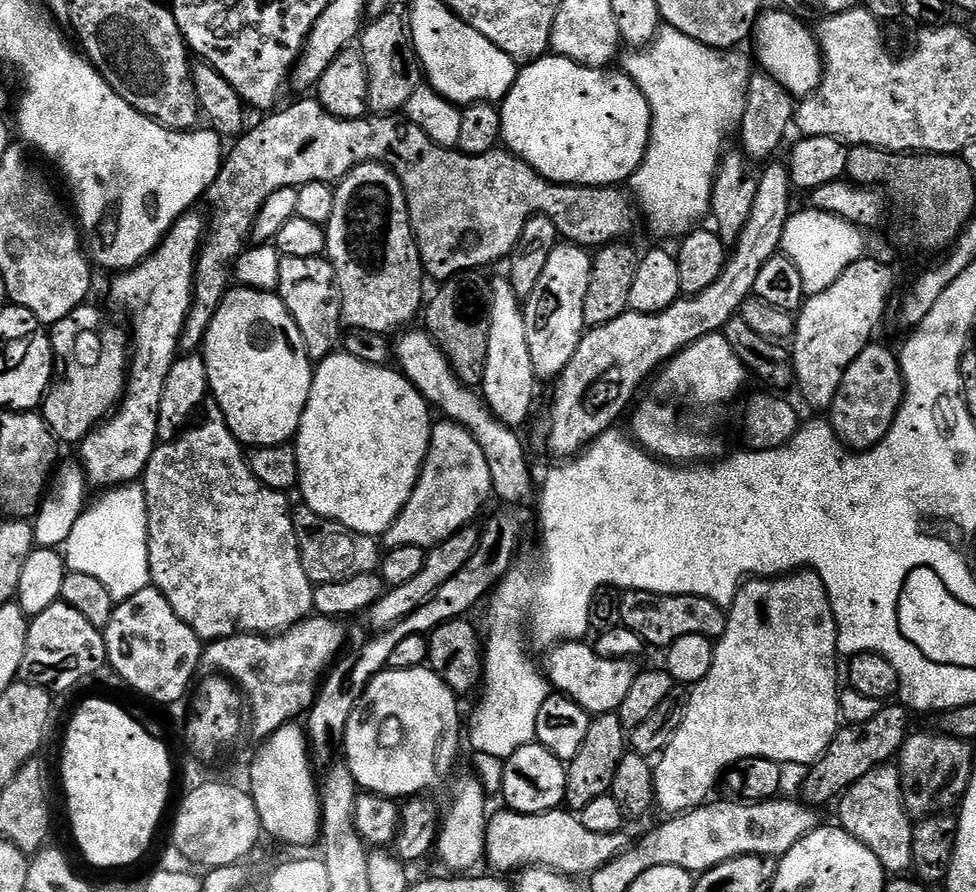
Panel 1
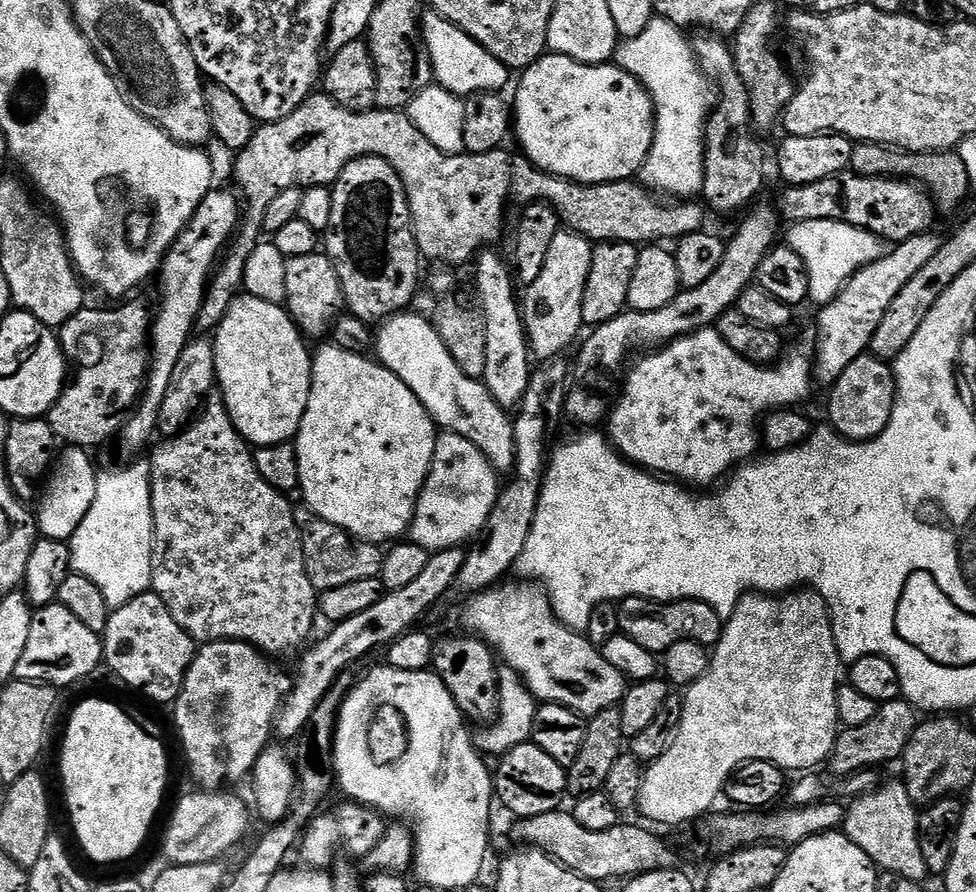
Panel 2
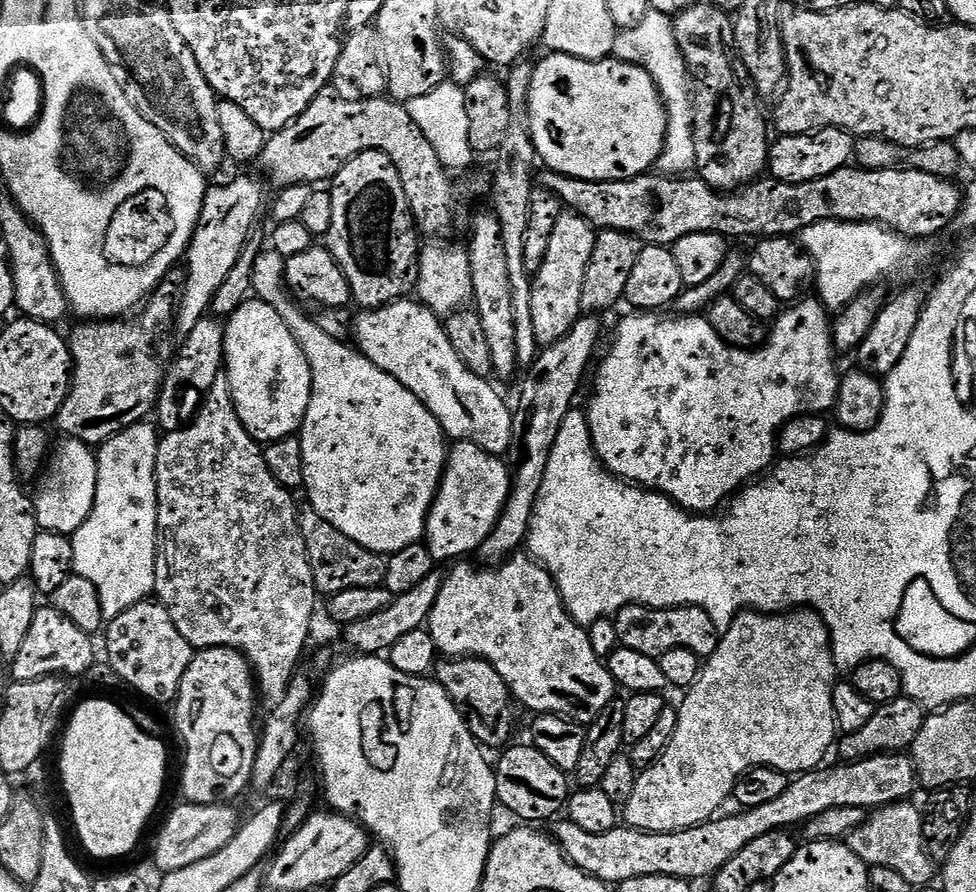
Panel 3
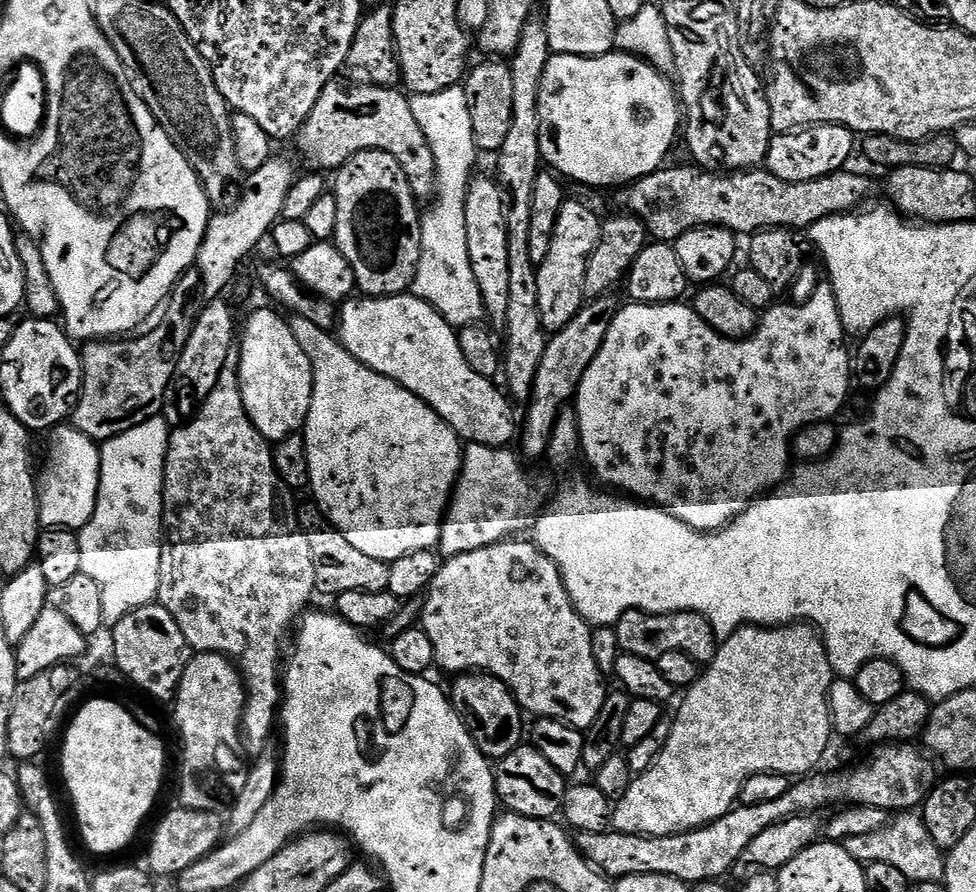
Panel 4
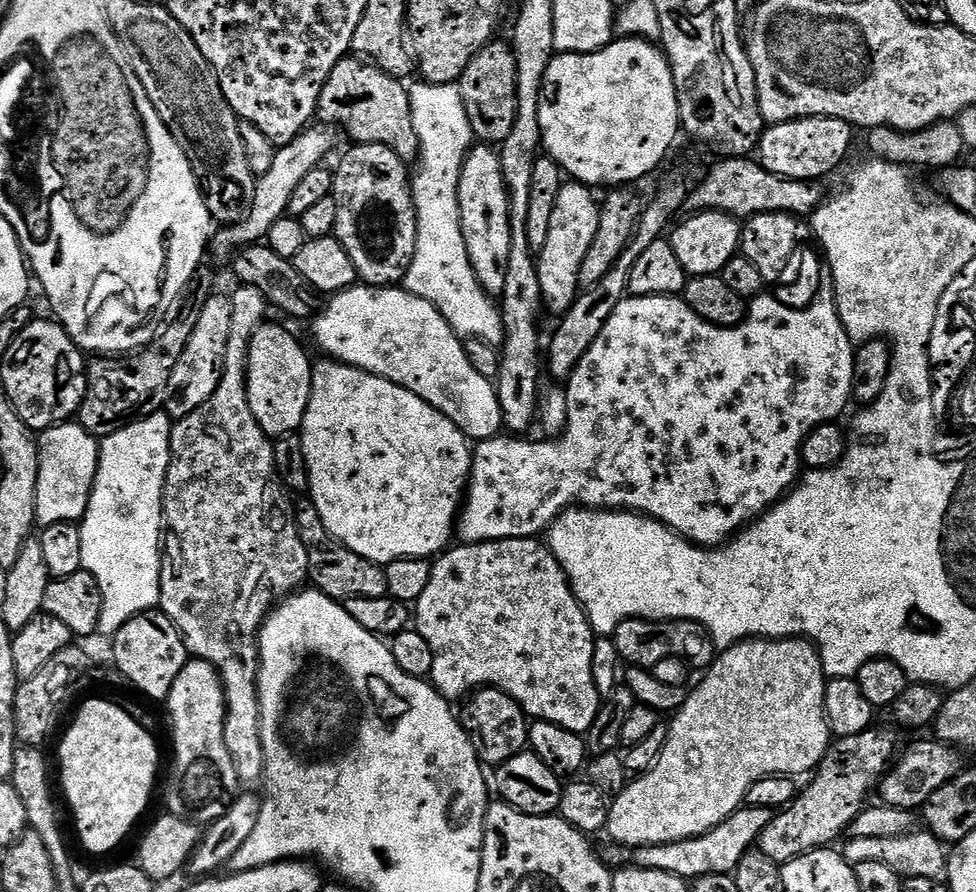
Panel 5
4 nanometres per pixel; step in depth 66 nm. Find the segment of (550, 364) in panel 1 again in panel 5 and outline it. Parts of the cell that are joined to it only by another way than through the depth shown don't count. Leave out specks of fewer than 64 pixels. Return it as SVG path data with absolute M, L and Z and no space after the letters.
M564 183L558 194L558 202L554 202L554 215L550 218L550 235L546 238L546 246L542 246L538 254L536 269L538 282L542 282L544 308L555 314L568 312L582 291L582 261L590 250L590 242L594 242L594 234L598 234L600 217L600 204L592 197L592 192L593 189L586 184Z

